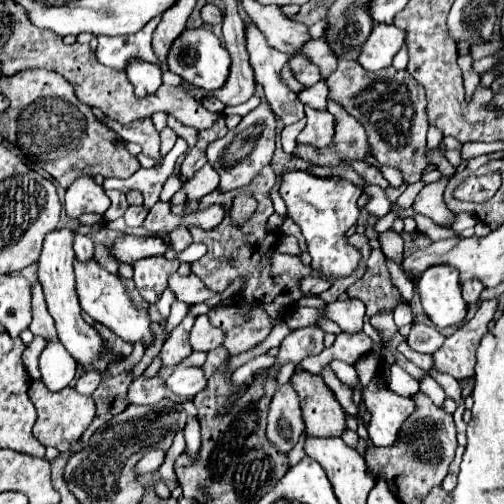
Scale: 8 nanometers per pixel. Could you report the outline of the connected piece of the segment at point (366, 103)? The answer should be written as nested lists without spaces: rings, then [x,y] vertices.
[[[339,60],[337,72],[327,78],[327,88],[329,96],[367,130],[375,160],[381,166],[397,168],[403,174],[405,184],[419,182],[427,162],[437,164],[443,176],[455,174],[455,168],[439,154],[439,150],[427,154],[425,136],[429,124],[425,114],[425,90],[413,76],[409,76],[407,70],[395,70],[389,66],[377,72],[367,72],[357,60]]]

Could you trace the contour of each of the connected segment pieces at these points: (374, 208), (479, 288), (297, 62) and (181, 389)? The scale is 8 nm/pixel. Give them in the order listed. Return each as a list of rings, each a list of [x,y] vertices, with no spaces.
[[[367,186],[365,188],[365,194],[371,196],[371,200],[367,202],[369,214],[371,216],[377,216],[377,218],[383,218],[389,212],[389,208],[391,208],[391,202],[387,200],[383,188],[379,188],[379,186]]]
[[[467,280],[461,284],[463,288],[463,300],[467,304],[477,304],[481,300],[481,292],[485,290],[485,286],[479,280]]]
[[[303,54],[293,56],[293,58],[289,60],[289,66],[291,66],[293,76],[295,76],[303,86],[313,86],[313,84],[317,84],[317,82],[321,80],[319,68],[317,68],[313,62],[309,62],[309,58],[303,56]]]
[[[177,368],[169,380],[165,380],[165,388],[169,388],[177,396],[195,396],[205,388],[207,380],[201,372],[201,368]]]

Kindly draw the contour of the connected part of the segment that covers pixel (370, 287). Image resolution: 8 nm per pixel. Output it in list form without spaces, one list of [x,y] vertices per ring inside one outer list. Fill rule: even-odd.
[[[373,250],[371,258],[367,260],[365,276],[353,286],[349,286],[347,294],[365,302],[369,318],[379,312],[393,312],[397,304],[403,302],[399,288],[391,284],[381,250]]]

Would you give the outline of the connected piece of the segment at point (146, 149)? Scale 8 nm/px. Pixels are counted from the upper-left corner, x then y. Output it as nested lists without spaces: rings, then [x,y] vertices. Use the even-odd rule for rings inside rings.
[[[147,118],[145,120],[135,120],[133,124],[127,124],[127,126],[119,126],[117,134],[125,140],[133,140],[133,142],[141,144],[143,154],[153,158],[157,168],[161,166],[163,156],[159,154],[159,136],[157,136],[157,132],[151,124],[147,126]]]

